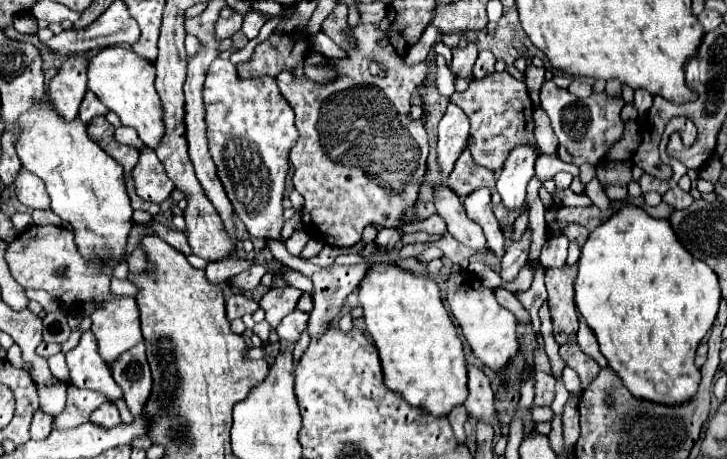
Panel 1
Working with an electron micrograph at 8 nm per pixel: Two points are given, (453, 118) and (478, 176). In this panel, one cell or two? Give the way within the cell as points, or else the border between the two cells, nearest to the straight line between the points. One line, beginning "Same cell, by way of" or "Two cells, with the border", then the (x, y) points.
Two cells, with the border (445, 178), (449, 176), (449, 174), (454, 170), (458, 157), (460, 157), (460, 155), (467, 148)

